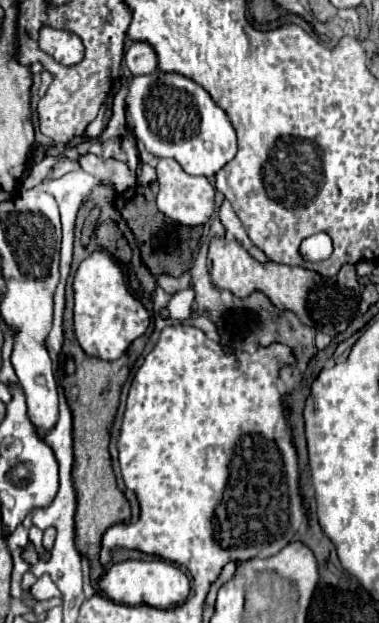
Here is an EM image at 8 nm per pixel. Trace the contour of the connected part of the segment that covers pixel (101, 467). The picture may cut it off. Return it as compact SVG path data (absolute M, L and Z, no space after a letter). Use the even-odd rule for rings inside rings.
M75 233L75 253L73 253L73 265L71 265L71 275L67 281L67 305L65 305L65 315L63 315L63 329L65 329L65 345L63 353L73 359L75 363L75 373L73 375L63 375L63 387L71 389L77 387L79 395L75 401L69 403L73 411L73 439L75 439L75 465L73 465L73 481L77 489L77 515L75 515L75 543L81 555L85 555L91 565L97 569L97 557L101 549L101 537L103 533L115 525L123 523L131 517L131 507L121 489L117 487L113 465L111 465L111 455L109 455L109 429L113 425L117 407L119 407L119 393L123 383L129 377L129 363L125 359L117 361L101 361L95 357L87 357L79 343L75 341L73 335L73 277L75 269L79 263L89 257L95 249L99 249L95 237L91 237L89 245L81 245L79 241L81 233Z

